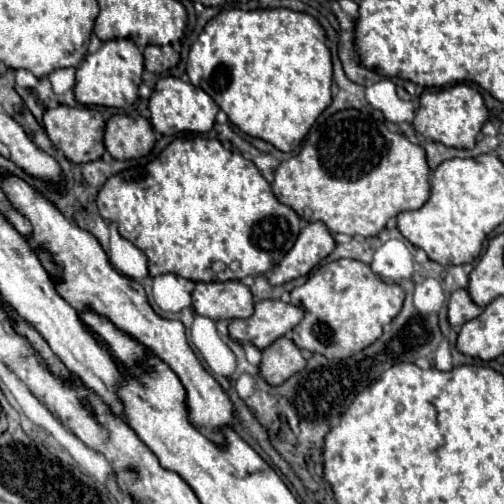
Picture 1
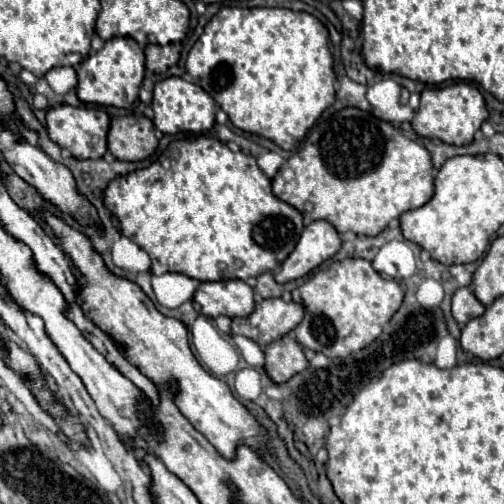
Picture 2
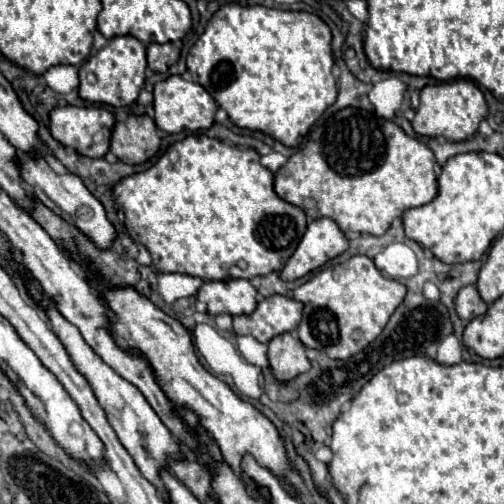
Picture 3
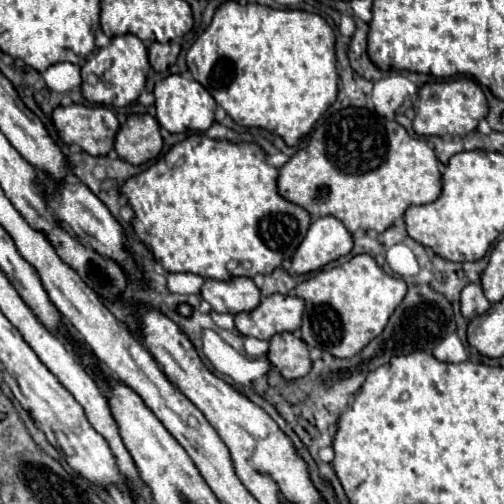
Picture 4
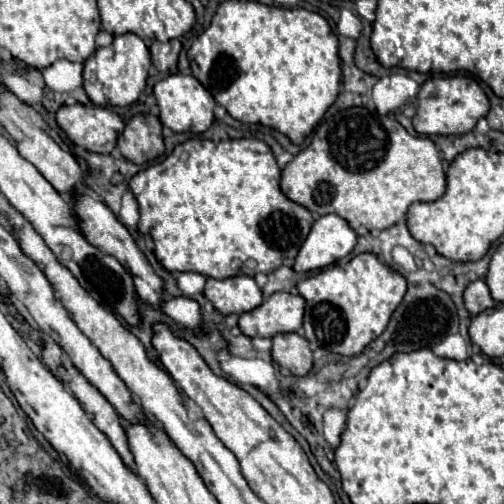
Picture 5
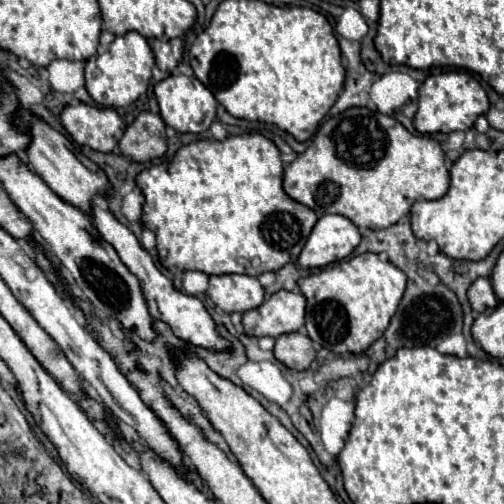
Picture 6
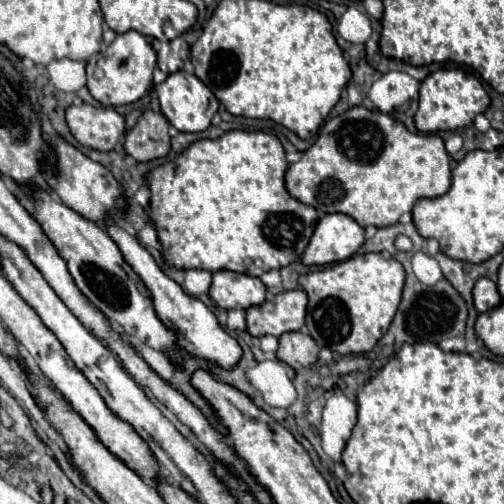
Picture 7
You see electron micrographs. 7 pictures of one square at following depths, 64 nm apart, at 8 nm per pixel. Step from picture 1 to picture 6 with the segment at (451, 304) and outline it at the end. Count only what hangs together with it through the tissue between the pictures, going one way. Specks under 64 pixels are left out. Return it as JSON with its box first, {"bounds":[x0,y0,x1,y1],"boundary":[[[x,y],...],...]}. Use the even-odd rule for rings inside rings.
{"bounds":[468,278,498,312],"boundary":[[[478,278],[472,282],[472,286],[468,288],[468,302],[474,312],[484,312],[498,306],[496,294],[492,292],[492,284],[488,278]]]}

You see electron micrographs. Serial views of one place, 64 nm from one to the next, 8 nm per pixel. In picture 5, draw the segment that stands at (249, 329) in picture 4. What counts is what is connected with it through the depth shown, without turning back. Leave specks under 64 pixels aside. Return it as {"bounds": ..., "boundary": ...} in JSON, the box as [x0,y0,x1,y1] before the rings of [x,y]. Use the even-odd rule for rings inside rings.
{"bounds":[238,292,304,338],"boundary":[[[274,292],[252,312],[244,312],[238,318],[242,334],[254,338],[272,338],[280,332],[296,332],[302,326],[304,298],[300,294]]]}

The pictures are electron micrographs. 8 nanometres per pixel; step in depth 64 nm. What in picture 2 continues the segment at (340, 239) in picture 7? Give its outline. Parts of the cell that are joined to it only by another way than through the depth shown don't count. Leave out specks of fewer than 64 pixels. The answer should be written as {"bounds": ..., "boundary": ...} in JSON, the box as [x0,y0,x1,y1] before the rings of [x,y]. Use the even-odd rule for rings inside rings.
{"bounds":[274,220,340,284],"boundary":[[[316,220],[308,224],[292,250],[292,254],[280,264],[278,272],[274,274],[274,280],[278,284],[296,280],[312,272],[316,266],[320,266],[326,258],[336,254],[340,248],[340,236],[328,224],[326,220]]]}

